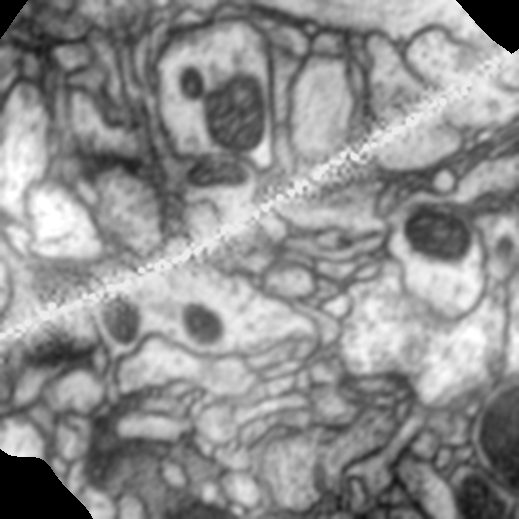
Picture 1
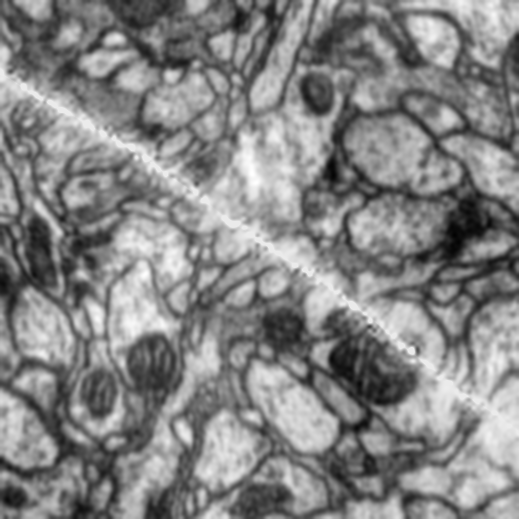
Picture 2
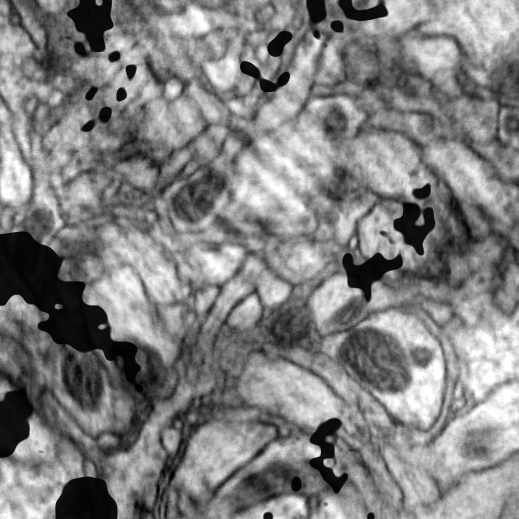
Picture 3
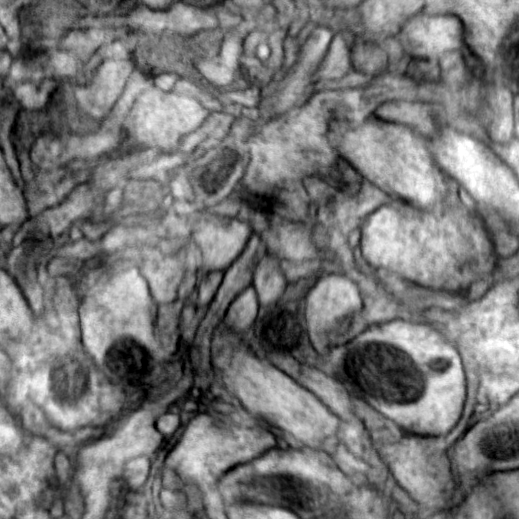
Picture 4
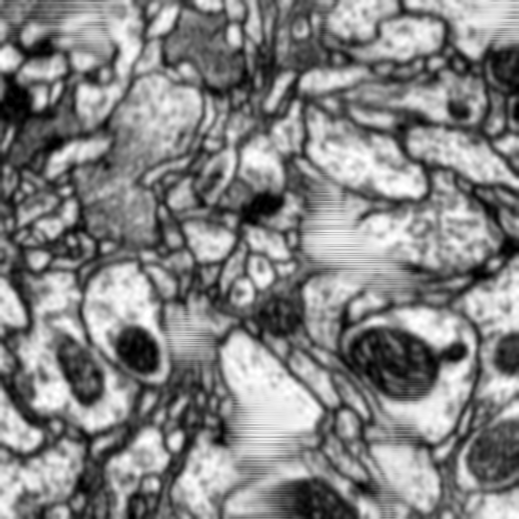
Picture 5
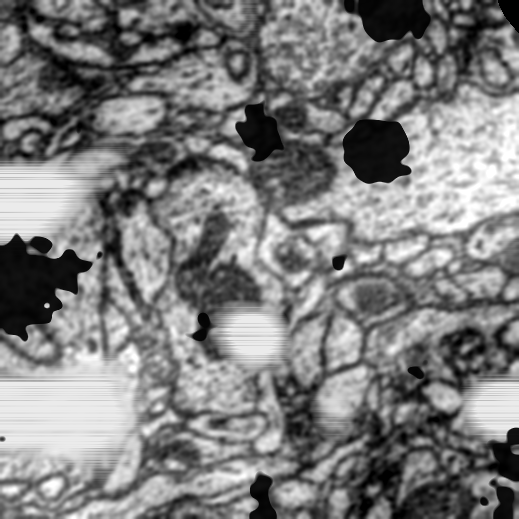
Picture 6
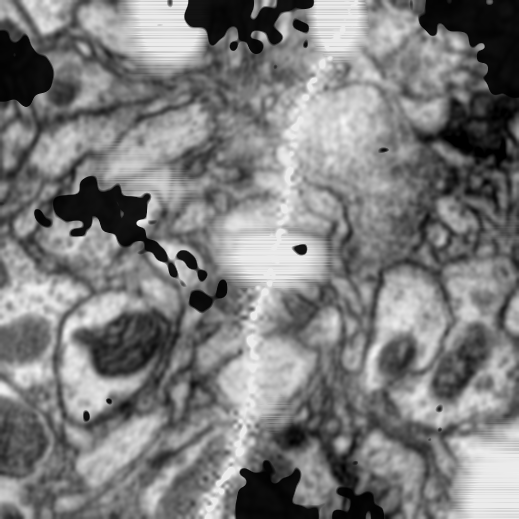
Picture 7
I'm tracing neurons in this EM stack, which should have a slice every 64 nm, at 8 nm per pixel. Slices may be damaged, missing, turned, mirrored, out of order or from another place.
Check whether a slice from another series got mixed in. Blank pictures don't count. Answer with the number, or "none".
6

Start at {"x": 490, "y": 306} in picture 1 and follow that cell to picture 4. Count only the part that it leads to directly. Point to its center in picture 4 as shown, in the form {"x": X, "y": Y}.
{"x": 164, "y": 275}

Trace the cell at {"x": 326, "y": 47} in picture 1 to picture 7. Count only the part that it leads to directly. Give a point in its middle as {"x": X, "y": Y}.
{"x": 179, "y": 387}

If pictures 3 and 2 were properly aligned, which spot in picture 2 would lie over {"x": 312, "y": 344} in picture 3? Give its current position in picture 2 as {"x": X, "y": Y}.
{"x": 304, "y": 348}

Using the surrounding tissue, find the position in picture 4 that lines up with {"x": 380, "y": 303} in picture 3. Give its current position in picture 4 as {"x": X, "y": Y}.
{"x": 383, "y": 313}

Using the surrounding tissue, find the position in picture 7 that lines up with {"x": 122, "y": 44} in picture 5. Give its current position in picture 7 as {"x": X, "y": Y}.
{"x": 397, "y": 55}

